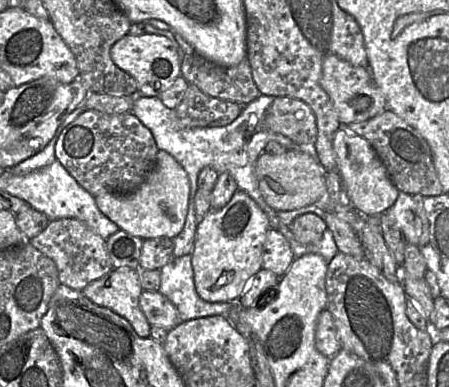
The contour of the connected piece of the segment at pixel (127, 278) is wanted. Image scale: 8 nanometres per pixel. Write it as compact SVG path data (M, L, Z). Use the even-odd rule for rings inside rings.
M113 269L89 283L81 291L95 304L109 308L127 319L140 337L150 337L151 325L139 304L139 297L143 291L139 269Z

